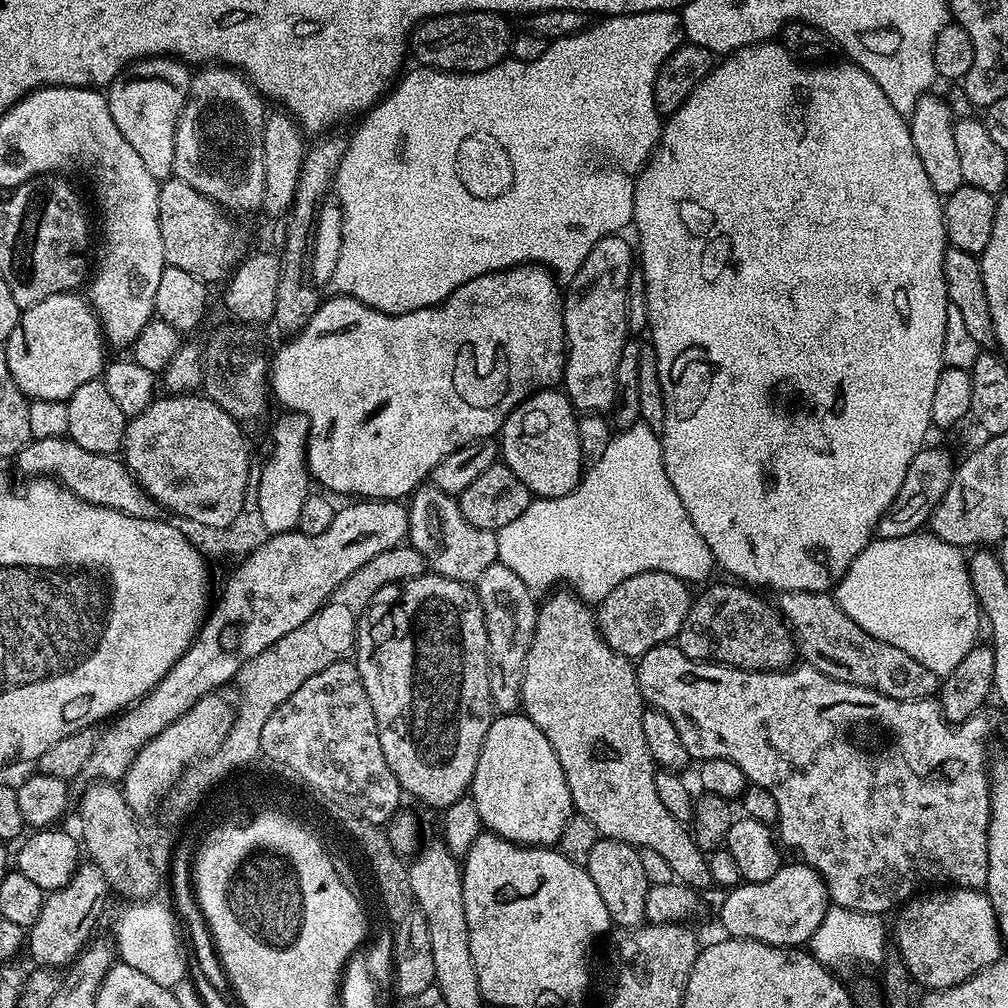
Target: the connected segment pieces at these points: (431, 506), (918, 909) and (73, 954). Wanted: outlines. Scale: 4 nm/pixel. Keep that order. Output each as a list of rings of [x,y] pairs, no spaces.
[[[421,486],[412,493],[408,509],[407,543],[422,554],[427,571],[434,576],[475,585],[491,564],[497,563],[496,532],[479,529],[463,517],[457,497],[447,496],[435,486]]]
[[[948,886],[920,895],[909,899],[899,909],[894,944],[917,984],[928,990],[958,986],[1001,959],[1000,927],[983,891]]]
[[[91,862],[81,863],[68,885],[45,895],[42,914],[38,914],[38,922],[34,922],[26,936],[26,952],[36,959],[37,965],[46,968],[60,970],[71,965],[93,939],[92,931],[100,920],[100,911],[108,895],[110,889],[102,870],[98,870],[98,866]]]

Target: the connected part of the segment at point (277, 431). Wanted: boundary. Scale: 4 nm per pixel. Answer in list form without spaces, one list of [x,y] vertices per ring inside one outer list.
[[[296,409],[281,411],[272,428],[272,452],[260,472],[256,508],[270,534],[293,531],[301,517],[302,505],[311,493],[308,470],[309,416]]]

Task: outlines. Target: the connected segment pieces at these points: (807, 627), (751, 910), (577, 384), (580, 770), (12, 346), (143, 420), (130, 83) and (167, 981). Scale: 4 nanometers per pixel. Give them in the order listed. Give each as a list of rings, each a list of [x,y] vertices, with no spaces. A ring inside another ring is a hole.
[[[786,592],[779,597],[779,611],[788,622],[796,642],[799,655],[805,656],[807,667],[816,668],[822,674],[834,678],[838,682],[850,682],[854,686],[862,686],[895,700],[927,700],[937,695],[942,683],[941,677],[934,675],[922,662],[910,658],[898,650],[898,646],[890,646],[890,642],[882,642],[874,638],[874,634],[866,634],[854,618],[850,618],[840,609],[840,605],[826,592]]]
[[[803,862],[785,863],[766,882],[741,882],[725,896],[728,897],[720,904],[720,924],[728,931],[725,933],[738,940],[757,940],[776,948],[807,945],[830,907],[824,879]]]
[[[623,235],[603,236],[594,250],[586,254],[586,262],[571,277],[572,284],[563,293],[564,298],[564,357],[563,391],[573,408],[577,410],[608,410],[616,401],[616,371],[618,358],[622,358],[622,346],[629,343],[628,331],[628,283],[634,271],[634,248],[623,240]]]
[[[549,595],[549,600],[539,605],[520,691],[523,715],[531,718],[534,726],[546,734],[546,742],[554,746],[554,754],[558,754],[558,762],[562,762],[562,770],[570,786],[573,809],[579,815],[590,818],[601,837],[621,840],[637,850],[649,848],[662,854],[670,870],[674,870],[676,880],[690,888],[705,890],[713,887],[708,856],[698,847],[691,831],[678,823],[666,806],[662,806],[658,790],[654,790],[658,769],[652,761],[650,746],[646,746],[646,734],[642,731],[646,705],[636,681],[633,661],[621,652],[615,652],[606,643],[600,635],[593,609],[575,595],[567,595]]]
[[[70,292],[42,298],[42,302],[23,309],[20,321],[3,347],[10,374],[29,401],[67,402],[78,386],[97,379],[106,367],[106,342],[96,314],[85,297],[83,300],[80,294]]]
[[[168,394],[153,400],[142,414],[131,417],[124,432],[122,459],[136,480],[169,513],[194,519],[203,525],[230,526],[246,508],[244,495],[248,492],[248,444],[241,425],[226,410],[222,410],[203,394]]]
[[[153,56],[127,65],[106,88],[110,114],[114,114],[118,130],[134,146],[146,170],[161,182],[173,175],[176,124],[188,102],[194,79],[193,73],[188,72],[191,72],[189,65],[175,58]]]
[[[132,902],[132,905],[120,916],[120,921],[116,924],[116,936],[114,935],[114,947],[119,959],[126,966],[134,966],[134,970],[139,970],[146,974],[146,978],[151,978],[153,982],[158,982],[158,986],[175,989],[178,982],[182,982],[190,972],[190,960],[186,955],[186,944],[180,934],[182,932],[178,926],[178,917],[175,911],[167,904],[148,904],[152,902]]]

